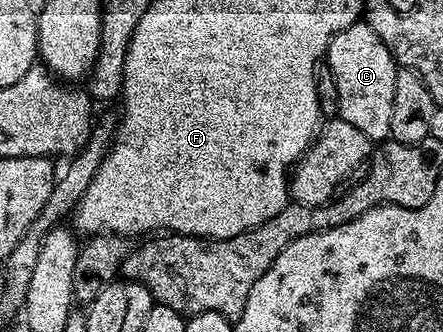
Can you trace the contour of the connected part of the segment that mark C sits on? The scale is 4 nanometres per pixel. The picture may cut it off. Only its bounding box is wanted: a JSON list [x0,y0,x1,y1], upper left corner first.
[325,21,397,143]

